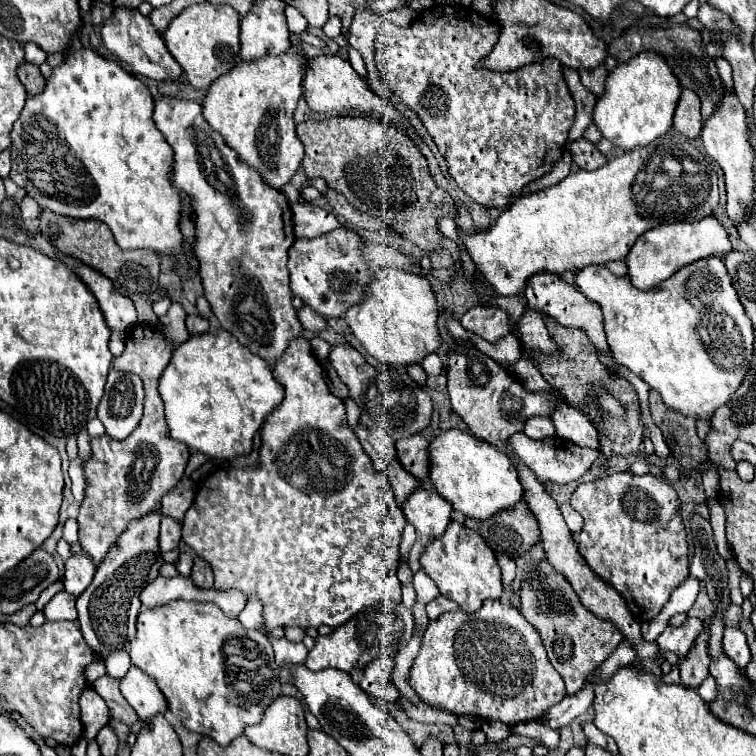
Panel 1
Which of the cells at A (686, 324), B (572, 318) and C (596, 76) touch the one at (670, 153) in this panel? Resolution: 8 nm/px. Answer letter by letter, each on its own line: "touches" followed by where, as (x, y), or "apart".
A: touches (589, 265)
B: touches (538, 274)
C: apart

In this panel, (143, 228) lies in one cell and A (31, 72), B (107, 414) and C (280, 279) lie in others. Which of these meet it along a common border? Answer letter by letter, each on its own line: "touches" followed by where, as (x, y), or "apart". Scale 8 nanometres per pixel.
A: touches (40, 92)
B: apart
C: touches (168, 145)

